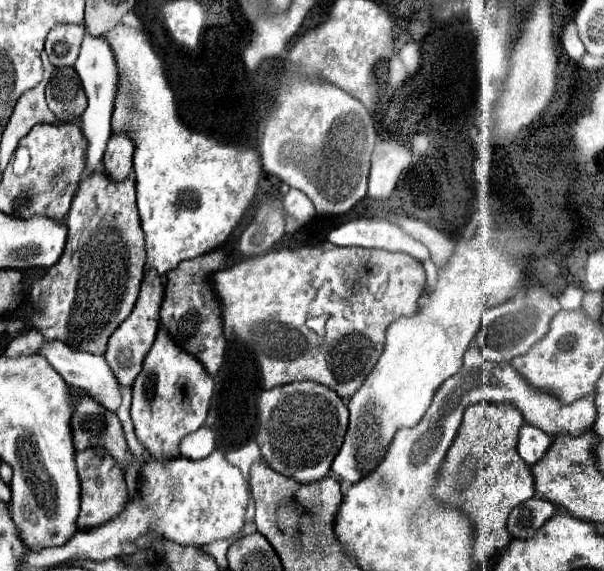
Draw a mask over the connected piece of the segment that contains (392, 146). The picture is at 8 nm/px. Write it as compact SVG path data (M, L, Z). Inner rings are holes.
M380 141L372 153L368 195L386 199L394 191L400 173L410 165L412 151L400 141Z

